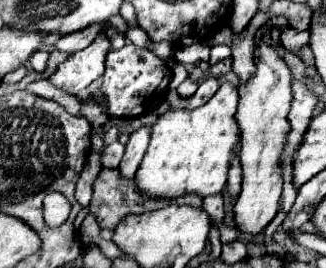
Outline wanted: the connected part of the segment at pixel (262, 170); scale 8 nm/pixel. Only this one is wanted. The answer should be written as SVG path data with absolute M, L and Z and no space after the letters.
M263 38L259 42L259 56L255 56L255 74L239 86L239 110L237 110L237 120L241 128L241 168L243 168L243 184L241 184L241 194L239 200L235 202L235 224L241 232L257 236L263 232L263 228L275 218L279 210L279 198L283 190L283 152L285 152L285 132L289 132L289 110L291 110L291 100L293 100L293 90L291 90L291 72L283 56L277 54L275 46L269 46Z

